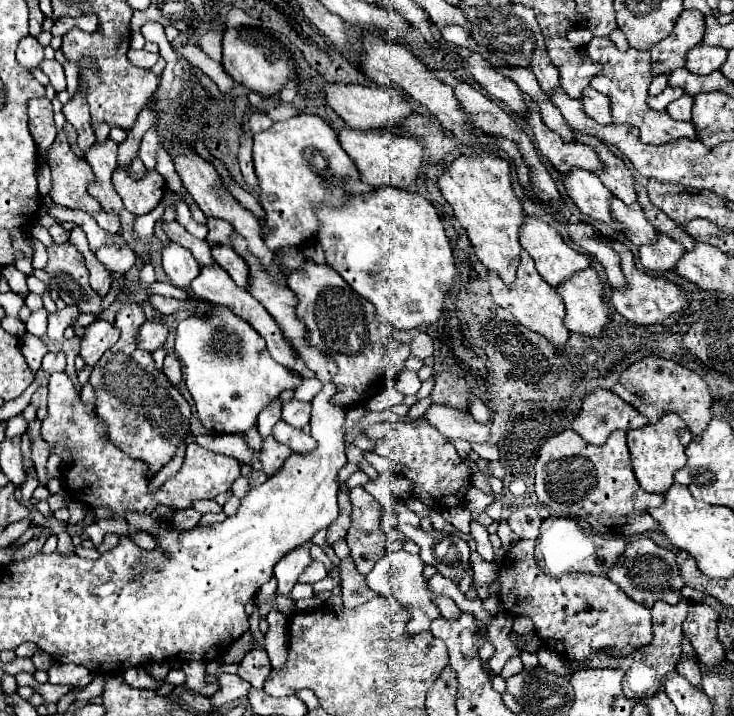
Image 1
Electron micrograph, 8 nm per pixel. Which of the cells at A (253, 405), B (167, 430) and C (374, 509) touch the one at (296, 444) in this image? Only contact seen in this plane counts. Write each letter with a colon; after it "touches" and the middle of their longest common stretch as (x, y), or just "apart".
A: apart
B: apart
C: apart

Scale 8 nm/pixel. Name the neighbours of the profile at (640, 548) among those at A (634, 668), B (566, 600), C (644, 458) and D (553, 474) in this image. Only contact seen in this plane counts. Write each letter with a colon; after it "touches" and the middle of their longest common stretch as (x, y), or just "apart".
A: touches (666, 602)
B: touches (625, 593)
C: apart
D: touches (634, 536)

